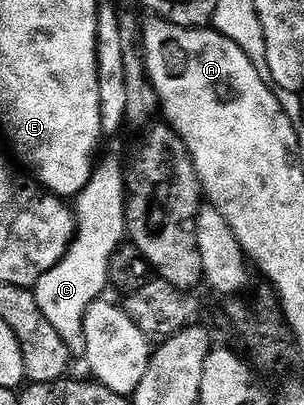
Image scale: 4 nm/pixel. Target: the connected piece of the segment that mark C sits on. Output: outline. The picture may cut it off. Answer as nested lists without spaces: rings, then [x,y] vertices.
[[[110,150],[99,159],[94,167],[94,174],[88,182],[88,186],[78,193],[75,202],[75,220],[78,223],[78,231],[75,232],[73,243],[70,244],[66,256],[37,280],[32,291],[37,300],[37,306],[44,313],[44,318],[52,323],[60,338],[64,339],[73,357],[80,358],[86,353],[84,342],[84,314],[88,306],[95,303],[105,295],[105,288],[109,287],[111,256],[127,237],[126,230],[126,168],[122,166],[122,154],[118,150]]]

